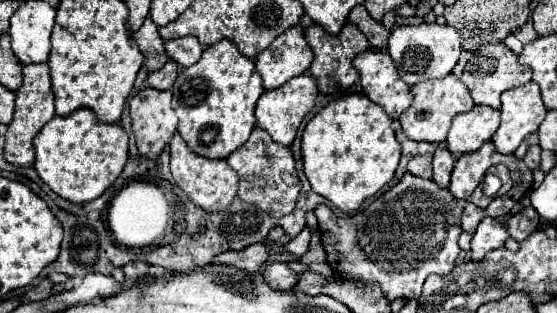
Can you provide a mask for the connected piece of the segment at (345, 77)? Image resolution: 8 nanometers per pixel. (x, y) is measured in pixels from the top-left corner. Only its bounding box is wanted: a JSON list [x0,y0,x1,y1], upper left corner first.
[304,24,370,96]

